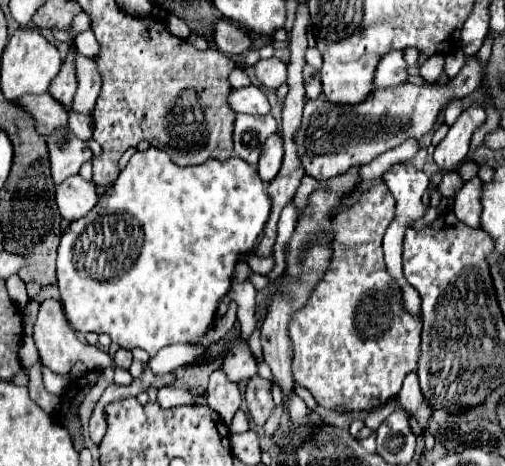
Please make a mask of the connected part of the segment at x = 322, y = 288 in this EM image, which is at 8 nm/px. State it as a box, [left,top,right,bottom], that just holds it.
[288,182,422,412]

